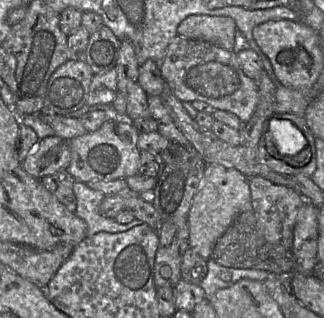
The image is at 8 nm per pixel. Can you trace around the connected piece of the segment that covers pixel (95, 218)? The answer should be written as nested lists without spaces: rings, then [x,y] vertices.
[[[75,180],[73,190],[76,196],[75,214],[86,223],[86,237],[98,232],[121,233],[143,224],[136,218],[127,224],[120,224],[115,219],[102,216],[99,207],[106,195],[85,183]]]

